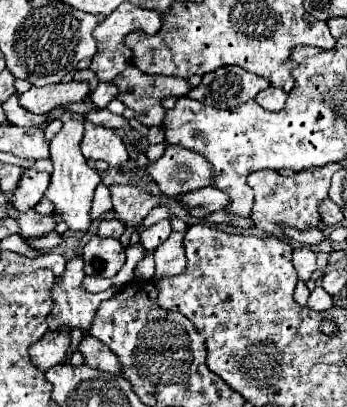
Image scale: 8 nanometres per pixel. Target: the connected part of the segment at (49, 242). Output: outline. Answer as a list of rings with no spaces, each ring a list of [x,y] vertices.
[[[49,232],[47,236],[41,236],[41,238],[31,238],[29,246],[31,248],[39,248],[39,250],[49,250],[49,248],[55,248],[63,242],[63,236],[57,234],[57,232]]]

